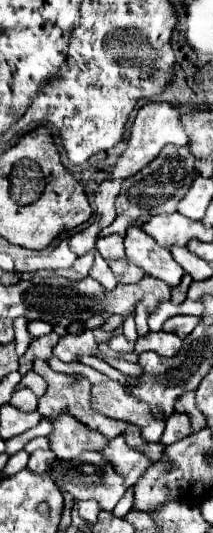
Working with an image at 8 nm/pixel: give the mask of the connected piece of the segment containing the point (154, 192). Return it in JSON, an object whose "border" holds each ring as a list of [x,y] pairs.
{"border":[[[184,145],[180,149],[172,149],[172,153],[162,151],[156,157],[156,161],[152,161],[152,165],[148,165],[148,167],[142,169],[142,173],[136,173],[134,177],[122,181],[120,195],[116,197],[118,217],[100,235],[102,237],[112,235],[112,233],[126,235],[126,231],[132,225],[142,227],[142,223],[148,217],[156,215],[156,213],[172,213],[172,211],[176,211],[176,205],[178,205],[180,197],[184,197],[184,193],[188,191],[188,187],[194,181],[194,177],[196,177],[194,157],[188,153],[188,145]]]}

